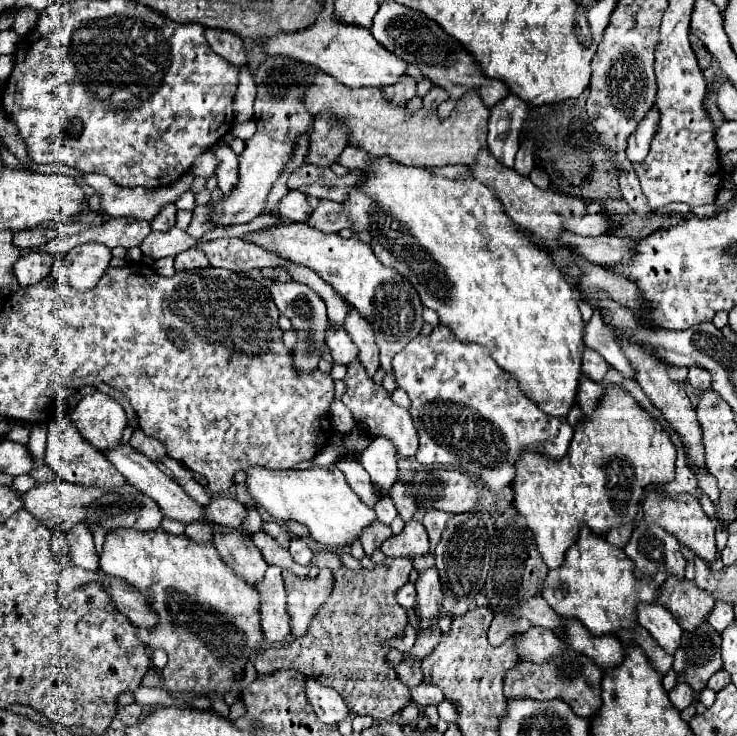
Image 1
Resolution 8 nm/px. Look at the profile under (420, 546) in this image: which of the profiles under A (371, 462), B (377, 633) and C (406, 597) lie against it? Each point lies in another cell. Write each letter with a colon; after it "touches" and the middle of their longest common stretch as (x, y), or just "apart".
A: apart
B: touches (399, 556)
C: apart

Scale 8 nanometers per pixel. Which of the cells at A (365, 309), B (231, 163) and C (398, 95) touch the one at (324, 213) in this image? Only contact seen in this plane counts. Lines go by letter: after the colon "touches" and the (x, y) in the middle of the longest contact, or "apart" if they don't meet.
A: touches (321, 230)
B: apart
C: apart

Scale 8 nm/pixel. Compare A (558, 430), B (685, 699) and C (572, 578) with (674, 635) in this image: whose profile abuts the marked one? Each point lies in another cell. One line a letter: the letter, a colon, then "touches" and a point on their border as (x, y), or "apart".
A: apart
B: apart
C: touches (637, 608)

